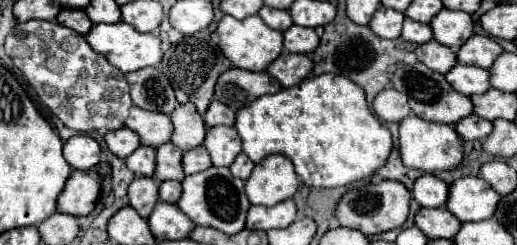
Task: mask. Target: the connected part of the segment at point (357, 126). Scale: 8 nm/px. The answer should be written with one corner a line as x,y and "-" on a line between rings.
334,73
312,75
294,87
280,89
274,95
258,97
236,113
234,127
242,139
242,151
254,163
268,155
280,153
294,163
296,175
308,187
344,187
362,177
368,177
384,165
392,149
392,135
384,123
370,113
362,87

